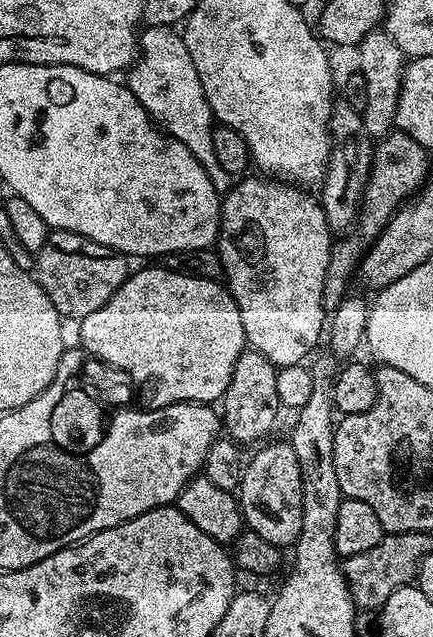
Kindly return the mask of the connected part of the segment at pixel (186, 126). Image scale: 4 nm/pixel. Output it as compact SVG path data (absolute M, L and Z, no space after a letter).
M146 26L141 31L136 61L129 67L128 85L130 91L140 100L140 104L150 113L150 119L170 137L180 140L196 160L208 172L212 184L220 192L225 192L232 185L232 176L220 168L216 152L212 152L212 130L216 125L214 113L210 111L200 76L188 56L188 48L181 33L172 26Z

